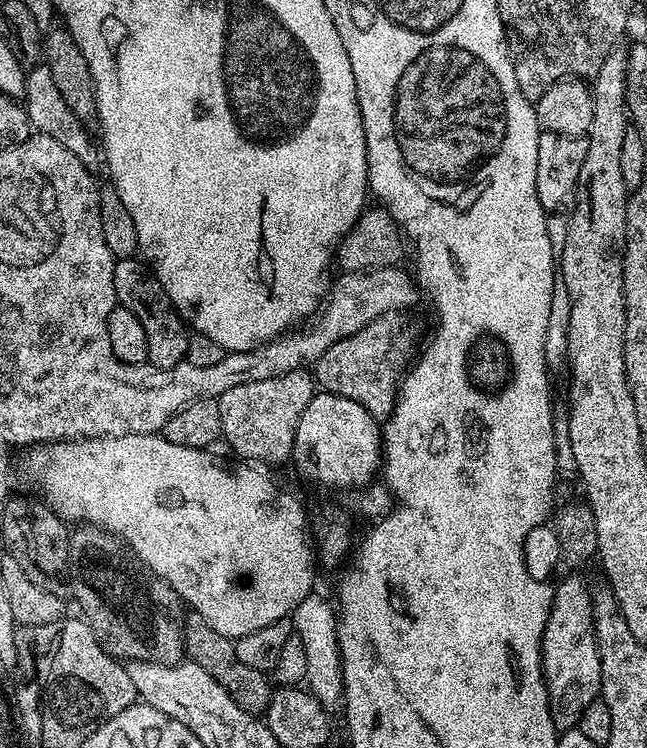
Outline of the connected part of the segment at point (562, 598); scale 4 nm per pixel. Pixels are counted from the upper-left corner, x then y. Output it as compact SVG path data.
M568 574L552 593L552 609L546 622L542 640L542 666L544 684L548 687L548 705L552 721L557 730L575 728L580 723L586 706L590 706L600 695L600 647L596 645L597 613L592 613L592 592L580 574Z

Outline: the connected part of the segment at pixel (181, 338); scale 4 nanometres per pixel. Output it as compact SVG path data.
M135 257L119 260L115 266L114 286L117 303L138 317L146 330L148 364L152 368L166 369L183 363L191 333L175 311L172 311L164 288L151 269Z

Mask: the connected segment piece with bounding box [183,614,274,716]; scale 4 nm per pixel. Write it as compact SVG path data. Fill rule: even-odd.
M195 614L189 617L189 620L187 617L183 621L184 650L187 659L202 666L202 670L206 670L206 674L210 674L210 678L214 678L214 682L218 682L218 686L222 686L222 690L226 690L226 694L230 694L230 698L234 698L234 702L242 706L242 710L246 710L252 716L267 713L274 691L269 677L258 670L250 670L250 666L238 662L235 643L227 640L222 634L210 630L210 626L206 626L202 617ZM268 680L270 685L268 685Z

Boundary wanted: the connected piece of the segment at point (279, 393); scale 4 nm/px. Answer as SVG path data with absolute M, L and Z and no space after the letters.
M301 370L282 374L278 378L266 378L266 382L246 382L246 386L234 386L218 397L222 414L222 436L244 462L264 464L288 464L294 450L294 434L302 410L310 406L314 395L314 376Z

